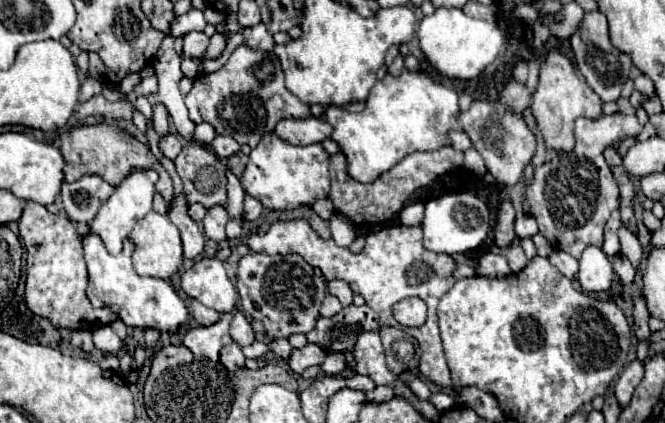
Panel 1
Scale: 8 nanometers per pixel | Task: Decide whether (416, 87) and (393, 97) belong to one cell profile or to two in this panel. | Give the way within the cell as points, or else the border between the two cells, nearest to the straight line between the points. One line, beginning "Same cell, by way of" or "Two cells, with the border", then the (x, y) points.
Same cell, by way of (405, 97)

